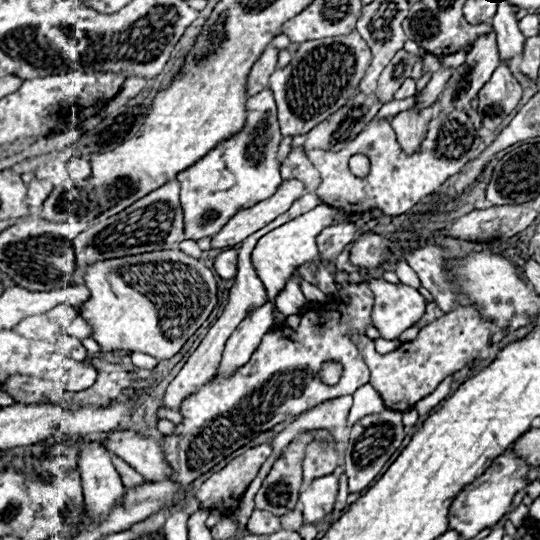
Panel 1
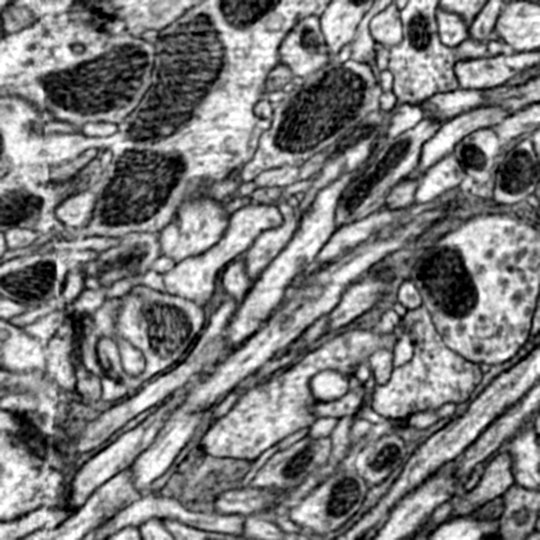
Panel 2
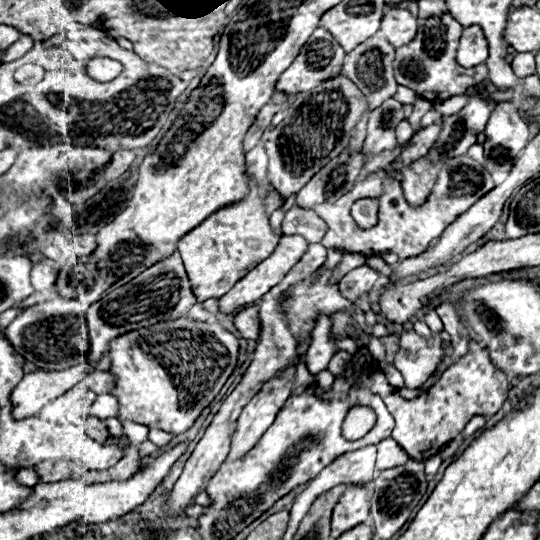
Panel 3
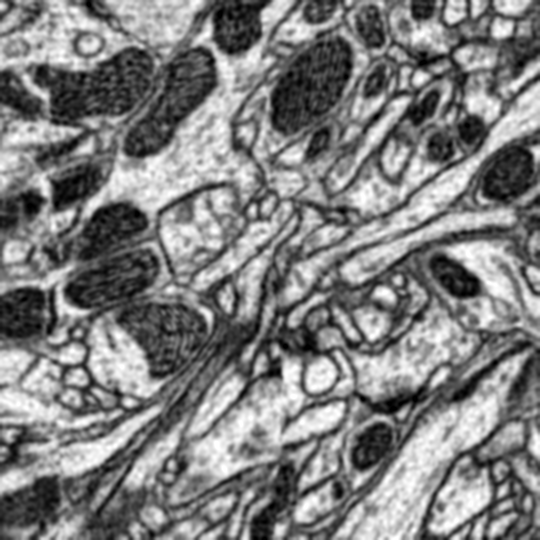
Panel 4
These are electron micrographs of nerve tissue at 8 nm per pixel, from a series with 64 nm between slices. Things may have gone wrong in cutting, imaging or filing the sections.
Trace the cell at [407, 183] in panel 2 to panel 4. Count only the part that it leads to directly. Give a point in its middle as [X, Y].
[397, 152]

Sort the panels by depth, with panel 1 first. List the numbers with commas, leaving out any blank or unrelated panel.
1, 3, 4, 2

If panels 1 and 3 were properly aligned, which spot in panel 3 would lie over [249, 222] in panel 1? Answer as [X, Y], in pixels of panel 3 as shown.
[261, 278]

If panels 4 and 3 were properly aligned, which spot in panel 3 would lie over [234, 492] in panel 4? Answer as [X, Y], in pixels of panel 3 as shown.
[276, 514]

